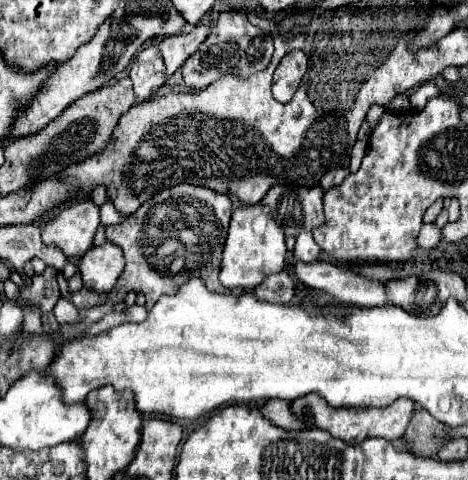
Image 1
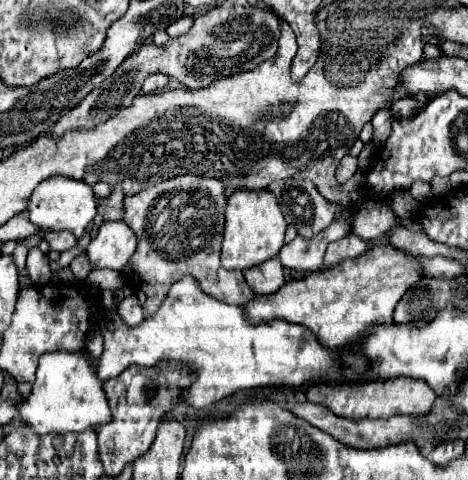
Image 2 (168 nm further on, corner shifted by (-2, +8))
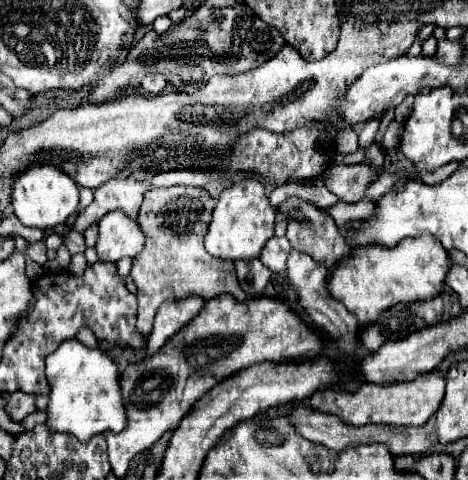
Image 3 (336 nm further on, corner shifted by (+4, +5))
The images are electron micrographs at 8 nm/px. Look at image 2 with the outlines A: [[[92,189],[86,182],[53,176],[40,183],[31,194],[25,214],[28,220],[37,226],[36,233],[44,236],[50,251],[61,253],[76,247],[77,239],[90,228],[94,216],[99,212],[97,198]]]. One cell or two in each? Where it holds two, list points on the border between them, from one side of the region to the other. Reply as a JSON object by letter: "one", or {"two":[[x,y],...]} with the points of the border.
{"A":{"two":[[37,227],[49,230],[66,230],[76,239]]}}

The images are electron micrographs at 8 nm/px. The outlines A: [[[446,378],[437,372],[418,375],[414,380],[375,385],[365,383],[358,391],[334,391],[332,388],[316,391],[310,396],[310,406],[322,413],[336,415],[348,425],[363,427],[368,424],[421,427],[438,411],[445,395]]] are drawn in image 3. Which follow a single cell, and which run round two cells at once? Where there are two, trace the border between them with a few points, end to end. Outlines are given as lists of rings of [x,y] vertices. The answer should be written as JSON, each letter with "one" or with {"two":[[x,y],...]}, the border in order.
{"A":"one"}

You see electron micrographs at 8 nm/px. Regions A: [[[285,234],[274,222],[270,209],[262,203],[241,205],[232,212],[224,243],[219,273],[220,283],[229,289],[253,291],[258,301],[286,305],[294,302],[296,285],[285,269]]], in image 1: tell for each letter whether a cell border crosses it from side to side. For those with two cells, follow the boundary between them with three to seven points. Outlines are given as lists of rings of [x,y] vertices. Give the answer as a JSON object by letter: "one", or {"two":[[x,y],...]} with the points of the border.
{"A":{"two":[[284,269],[270,273],[253,291]]}}

